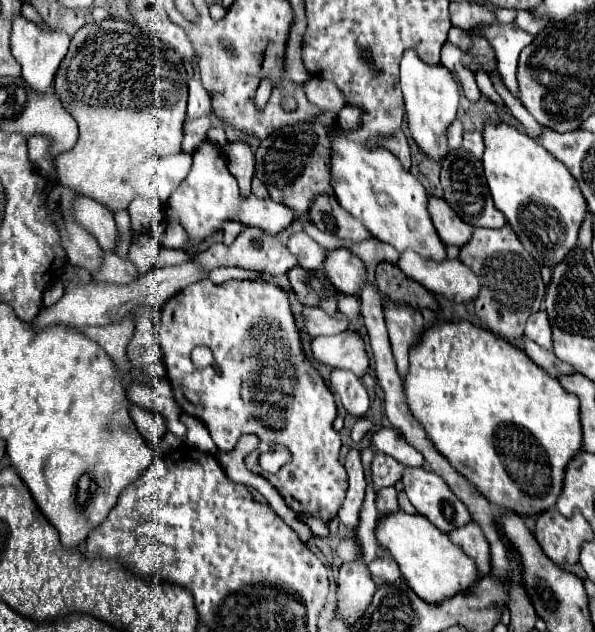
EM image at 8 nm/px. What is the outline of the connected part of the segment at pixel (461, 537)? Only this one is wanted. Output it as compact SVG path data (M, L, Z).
M468 522L466 526L452 530L448 536L456 546L460 546L476 562L476 568L482 576L490 572L490 550L478 524Z

